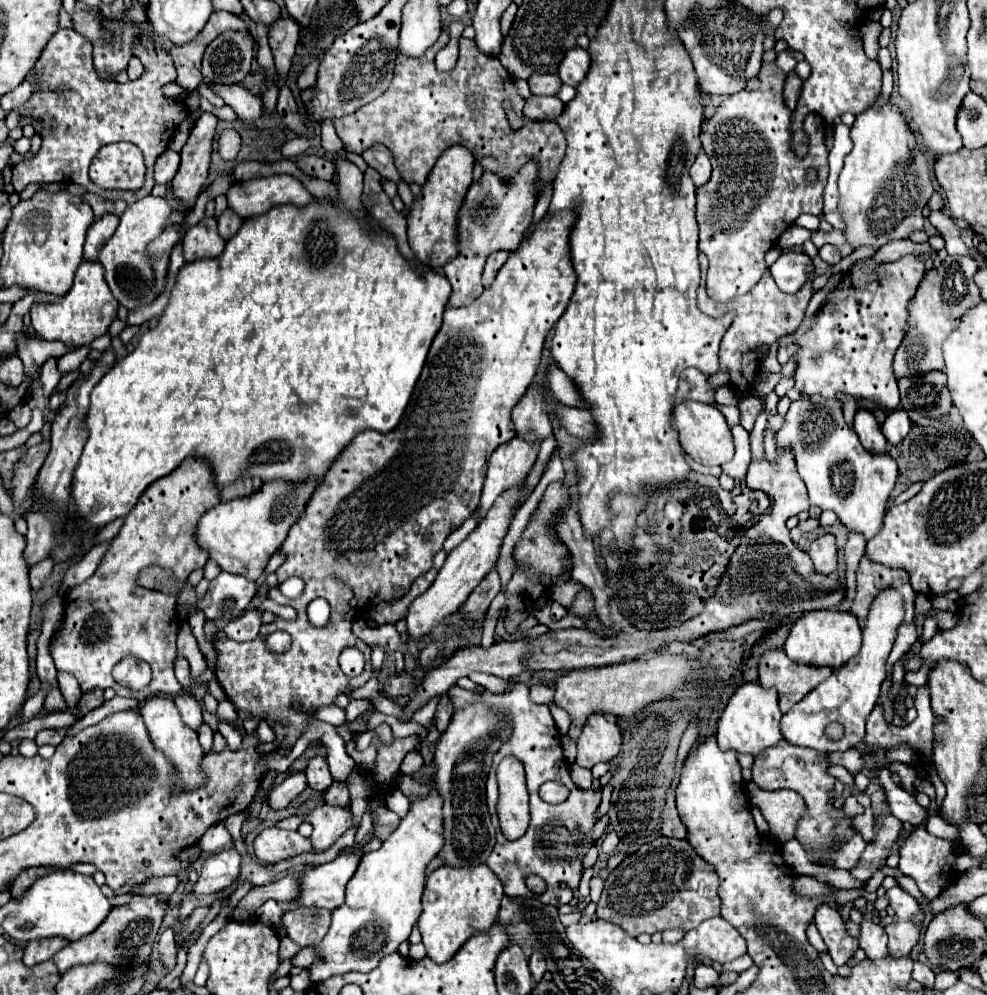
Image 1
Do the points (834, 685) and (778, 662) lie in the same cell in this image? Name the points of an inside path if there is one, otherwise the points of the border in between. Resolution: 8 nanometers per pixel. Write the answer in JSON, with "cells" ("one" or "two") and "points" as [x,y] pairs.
{"cells":"two","points":[[784,715],[811,690],[814,690],[821,682],[824,682],[832,674],[832,671]]}

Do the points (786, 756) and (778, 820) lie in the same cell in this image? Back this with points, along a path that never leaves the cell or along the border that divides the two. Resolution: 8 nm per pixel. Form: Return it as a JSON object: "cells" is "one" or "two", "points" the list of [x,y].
{"cells":"two","points":[[752,781],[761,790],[789,789],[801,794],[807,805],[807,811],[797,824],[795,839]]}

